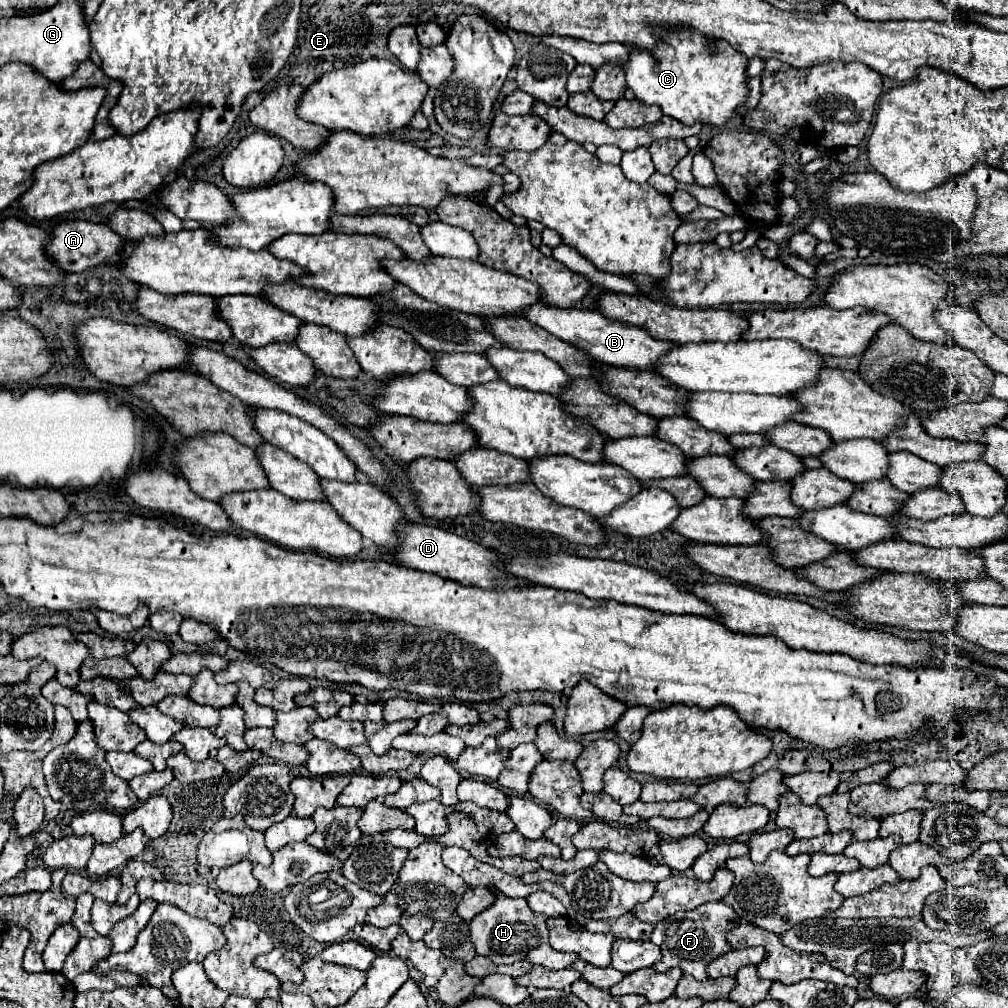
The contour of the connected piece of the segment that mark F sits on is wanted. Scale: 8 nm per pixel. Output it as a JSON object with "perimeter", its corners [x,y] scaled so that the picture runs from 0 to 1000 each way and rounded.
{"perimeter":[[[716,893],[702,895],[702,897],[692,899],[690,903],[673,905],[673,907],[659,911],[657,915],[651,917],[647,931],[645,931],[657,942],[657,952],[651,954],[649,960],[653,964],[661,964],[663,960],[673,958],[679,966],[685,966],[690,972],[700,972],[702,970],[702,966],[700,966],[702,956],[706,952],[710,952],[714,946],[724,944],[724,938],[720,935],[720,927],[728,919],[732,919],[732,915],[734,915],[732,907],[722,897],[718,897]]]}

